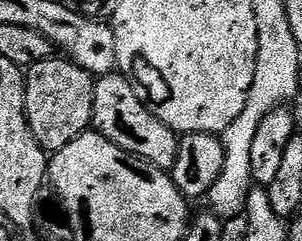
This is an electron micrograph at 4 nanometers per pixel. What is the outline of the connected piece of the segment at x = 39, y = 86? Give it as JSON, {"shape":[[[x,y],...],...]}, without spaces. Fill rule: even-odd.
{"shape":[[[48,58],[37,62],[25,72],[25,110],[27,125],[37,142],[48,153],[59,152],[69,142],[92,127],[93,98],[96,77],[66,58]]]}

